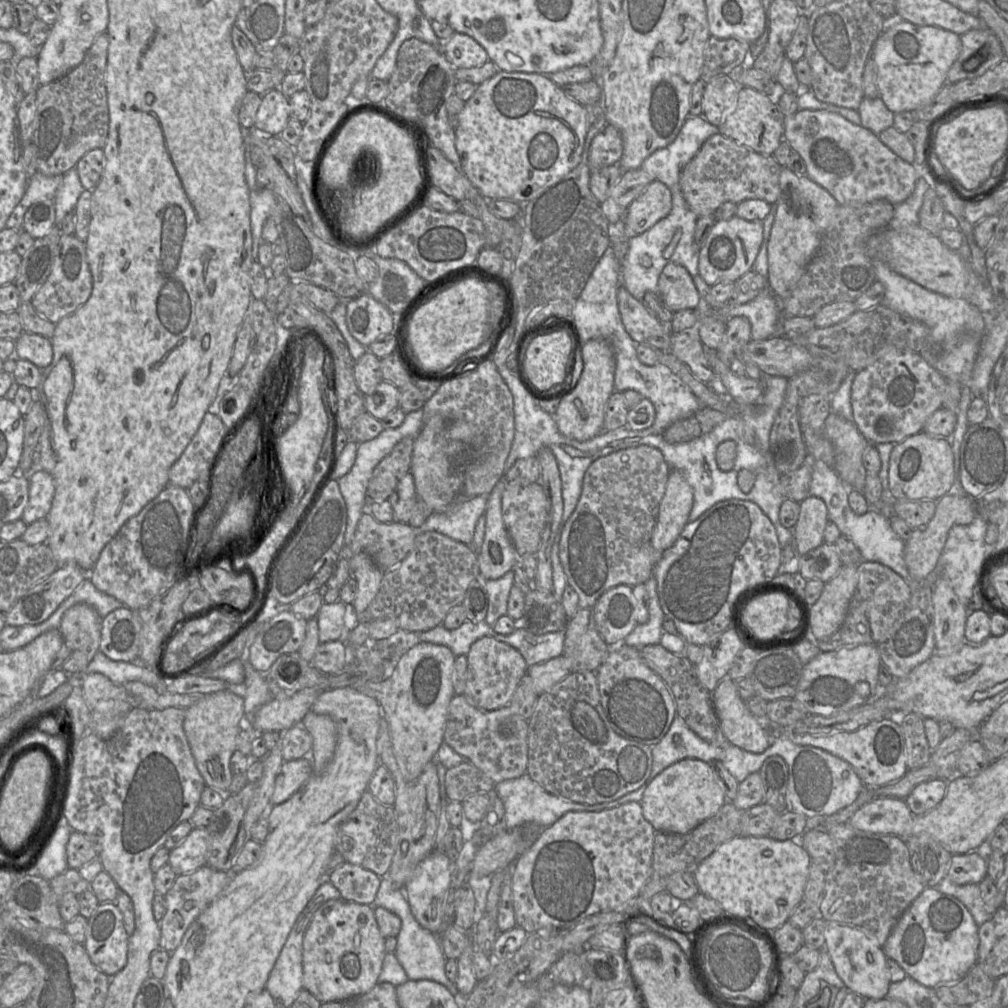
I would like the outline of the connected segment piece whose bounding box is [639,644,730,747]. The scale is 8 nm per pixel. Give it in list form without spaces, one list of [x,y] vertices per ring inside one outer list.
[[[660,644],[648,645],[639,649],[643,661],[665,682],[671,691],[678,714],[687,726],[701,739],[716,747],[729,746],[717,718],[712,692],[708,691],[698,680],[694,665],[684,655],[676,655]]]

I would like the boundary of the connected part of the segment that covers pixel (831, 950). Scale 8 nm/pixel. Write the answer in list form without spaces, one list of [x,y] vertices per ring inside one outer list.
[[[827,921],[824,936],[825,949],[848,990],[861,995],[864,999],[886,998],[891,979],[883,947],[864,930],[835,921]]]

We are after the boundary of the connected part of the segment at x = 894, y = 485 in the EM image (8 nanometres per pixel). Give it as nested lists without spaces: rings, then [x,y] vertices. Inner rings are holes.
[[[920,432],[894,444],[889,459],[889,490],[896,500],[939,500],[956,480],[951,439]]]

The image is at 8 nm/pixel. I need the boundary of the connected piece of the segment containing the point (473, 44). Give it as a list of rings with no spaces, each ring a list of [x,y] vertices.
[[[454,32],[447,40],[441,40],[441,51],[456,68],[480,67],[489,60],[486,50],[472,37]]]

